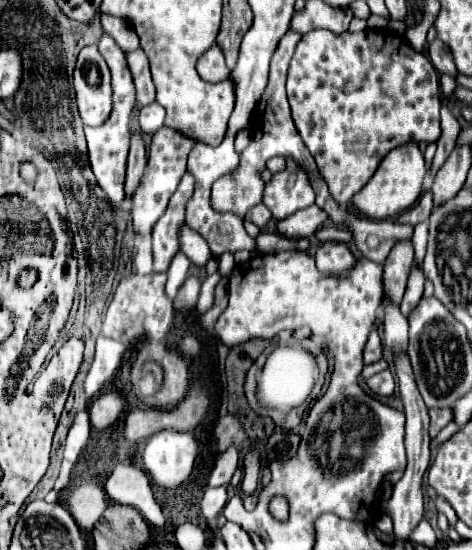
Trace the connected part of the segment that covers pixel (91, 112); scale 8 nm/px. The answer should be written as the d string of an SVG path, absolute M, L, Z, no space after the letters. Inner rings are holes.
M88 45L78 53L74 91L84 125L102 125L112 111L112 89L110 69L96 45Z

